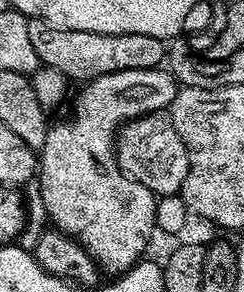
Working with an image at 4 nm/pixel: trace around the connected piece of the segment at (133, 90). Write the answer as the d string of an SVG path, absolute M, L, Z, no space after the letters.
M159 68L156 70L125 70L124 72L108 72L104 76L96 76L90 79L81 87L82 90L74 98L74 107L70 110L70 118L66 118L63 122L58 122L49 127L44 140L44 148L40 152L40 169L37 171L36 179L40 182L40 195L43 196L44 208L47 209L47 216L52 223L53 229L62 230L69 238L74 238L81 244L94 261L98 263L103 271L107 270L107 275L117 276L124 270L130 270L143 257L142 254L146 250L146 245L150 242L150 237L156 234L156 204L158 198L148 188L144 188L144 184L140 184L136 180L132 180L129 176L122 173L118 166L118 151L116 149L116 139L120 127L130 122L133 118L139 118L145 114L156 114L165 111L174 103L174 97L178 95L180 83L174 79L169 69Z

